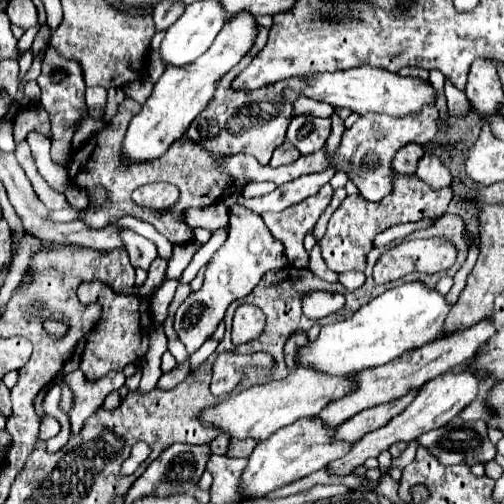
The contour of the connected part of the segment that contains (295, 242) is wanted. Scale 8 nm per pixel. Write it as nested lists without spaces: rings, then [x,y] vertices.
[[[327,185],[327,191],[319,191],[315,197],[305,199],[303,203],[281,213],[263,213],[263,223],[275,239],[285,245],[285,257],[289,265],[303,269],[309,263],[309,253],[303,249],[303,237],[317,223],[325,207],[333,197],[333,187]]]

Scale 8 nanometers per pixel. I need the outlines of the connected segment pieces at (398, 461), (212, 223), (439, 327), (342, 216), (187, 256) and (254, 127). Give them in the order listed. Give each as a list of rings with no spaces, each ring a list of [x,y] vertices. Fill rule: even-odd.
[[[411,441],[409,447],[395,459],[391,459],[391,469],[393,467],[399,467],[399,469],[405,469],[413,459],[415,459],[415,451],[417,451],[417,441]]]
[[[209,205],[205,209],[187,209],[185,211],[185,223],[193,227],[205,227],[211,233],[225,229],[229,223],[229,215],[225,209],[219,209],[219,205]]]
[[[423,281],[403,283],[387,289],[367,305],[363,305],[353,317],[321,327],[315,343],[307,343],[299,353],[299,365],[311,365],[331,375],[349,375],[377,365],[385,365],[399,355],[443,339],[445,319],[451,313],[453,303],[447,301],[437,289],[427,287]]]
[[[393,173],[391,177],[391,193],[383,197],[381,201],[373,203],[363,199],[361,195],[349,195],[345,201],[337,207],[333,217],[329,219],[327,233],[323,239],[319,239],[321,255],[329,269],[343,273],[343,271],[365,271],[367,267],[367,253],[373,247],[373,239],[377,233],[409,221],[419,221],[423,217],[441,217],[447,211],[447,205],[451,201],[451,187],[443,187],[441,191],[433,191],[429,185],[425,185],[417,175],[405,175],[405,173]]]
[[[189,241],[185,245],[175,245],[173,247],[173,257],[171,257],[169,267],[167,267],[169,269],[167,279],[177,279],[185,271],[185,267],[193,259],[193,255],[199,251],[199,247],[201,247],[199,241]]]
[[[259,27],[259,35],[255,41],[255,47],[227,73],[223,75],[219,83],[219,91],[215,91],[215,99],[207,105],[207,111],[191,123],[187,137],[199,145],[203,145],[207,151],[215,155],[227,155],[227,153],[249,153],[253,155],[261,165],[267,165],[271,159],[271,153],[285,141],[287,123],[291,123],[293,117],[293,105],[301,97],[303,87],[307,85],[305,77],[289,77],[271,85],[265,85],[257,91],[235,91],[231,87],[231,81],[235,75],[239,75],[251,59],[263,49],[263,45],[269,39],[269,31],[265,27]]]

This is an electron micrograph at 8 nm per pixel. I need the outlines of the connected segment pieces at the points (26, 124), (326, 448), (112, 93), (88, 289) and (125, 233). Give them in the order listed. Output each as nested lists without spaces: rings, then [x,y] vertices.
[[[21,109],[21,113],[15,117],[15,141],[25,139],[29,131],[39,131],[43,135],[49,135],[49,119],[45,111],[31,111]]]
[[[307,417],[307,419],[299,419],[299,423],[291,423],[291,427],[283,427],[279,431],[275,431],[275,435],[271,435],[269,439],[259,441],[257,447],[253,449],[253,453],[249,457],[249,465],[245,467],[243,477],[241,477],[243,497],[245,499],[263,497],[269,491],[273,491],[285,483],[297,481],[305,475],[311,475],[319,469],[325,469],[331,461],[343,457],[353,447],[353,443],[337,441],[335,431],[337,431],[337,427],[325,425],[319,417]]]
[[[111,88],[107,90],[107,101],[106,101],[106,108],[104,113],[105,123],[109,124],[111,119],[114,117],[117,112],[117,108],[120,103],[124,101],[126,98],[123,89],[118,88]]]
[[[83,281],[77,287],[79,301],[84,305],[99,303],[103,309],[103,317],[97,323],[93,335],[83,351],[81,369],[89,381],[97,381],[111,371],[123,371],[129,363],[139,363],[139,359],[147,353],[149,347],[149,329],[151,329],[151,315],[149,315],[149,299],[145,297],[129,297],[129,295],[115,295],[111,287],[103,281]]]
[[[123,229],[121,231],[121,241],[123,241],[123,247],[127,249],[129,253],[129,259],[131,259],[131,265],[133,267],[143,267],[147,269],[151,265],[151,261],[157,257],[157,245],[141,235],[137,235],[135,231],[131,229]]]

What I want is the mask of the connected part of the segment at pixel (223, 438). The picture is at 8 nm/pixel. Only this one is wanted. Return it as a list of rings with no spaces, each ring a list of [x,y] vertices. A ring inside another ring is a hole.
[[[221,433],[219,437],[215,437],[215,439],[209,443],[209,447],[211,447],[211,451],[213,451],[215,455],[225,455],[225,453],[227,453],[227,443],[229,443],[229,437]]]

